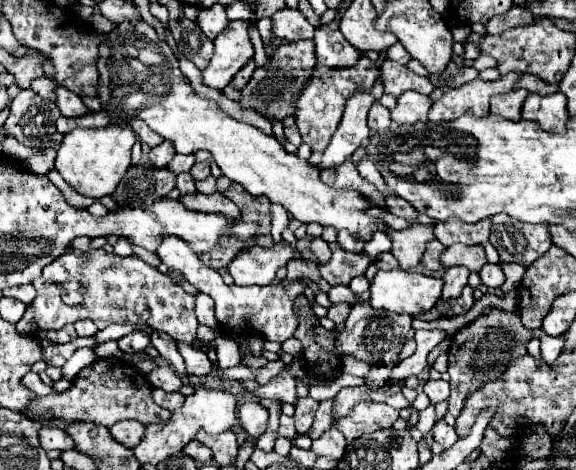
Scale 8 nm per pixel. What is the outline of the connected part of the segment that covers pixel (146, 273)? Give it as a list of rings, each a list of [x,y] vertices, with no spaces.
[[[67,249],[67,255],[45,267],[33,285],[37,297],[29,307],[41,329],[61,329],[79,319],[91,319],[97,329],[105,329],[111,323],[149,321],[151,329],[167,333],[173,341],[193,343],[199,327],[195,317],[195,297],[185,293],[169,275],[159,273],[137,255],[119,257],[117,253],[105,253],[103,249],[89,249],[87,253]]]

